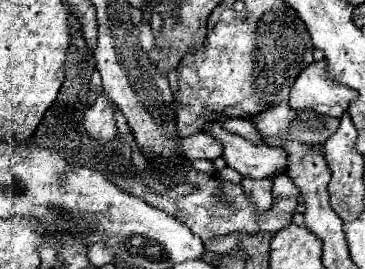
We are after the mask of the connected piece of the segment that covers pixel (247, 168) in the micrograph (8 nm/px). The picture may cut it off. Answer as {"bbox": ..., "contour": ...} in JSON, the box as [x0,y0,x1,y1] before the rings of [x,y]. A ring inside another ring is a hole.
{"bbox":[208,124,288,178],"contour":[[[220,124],[208,126],[216,140],[224,144],[224,160],[240,176],[248,178],[274,178],[280,172],[286,172],[288,154],[284,148],[270,148],[266,144],[252,144],[238,134],[230,134]]]}

